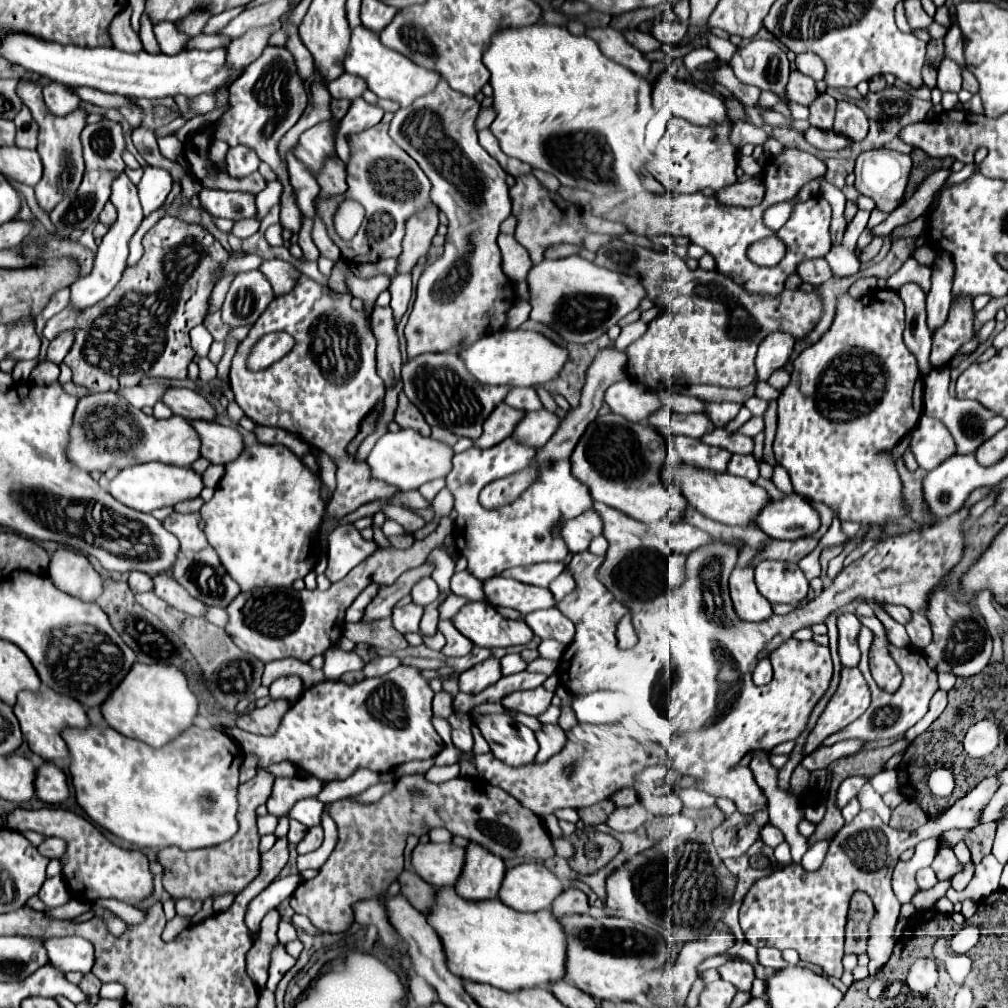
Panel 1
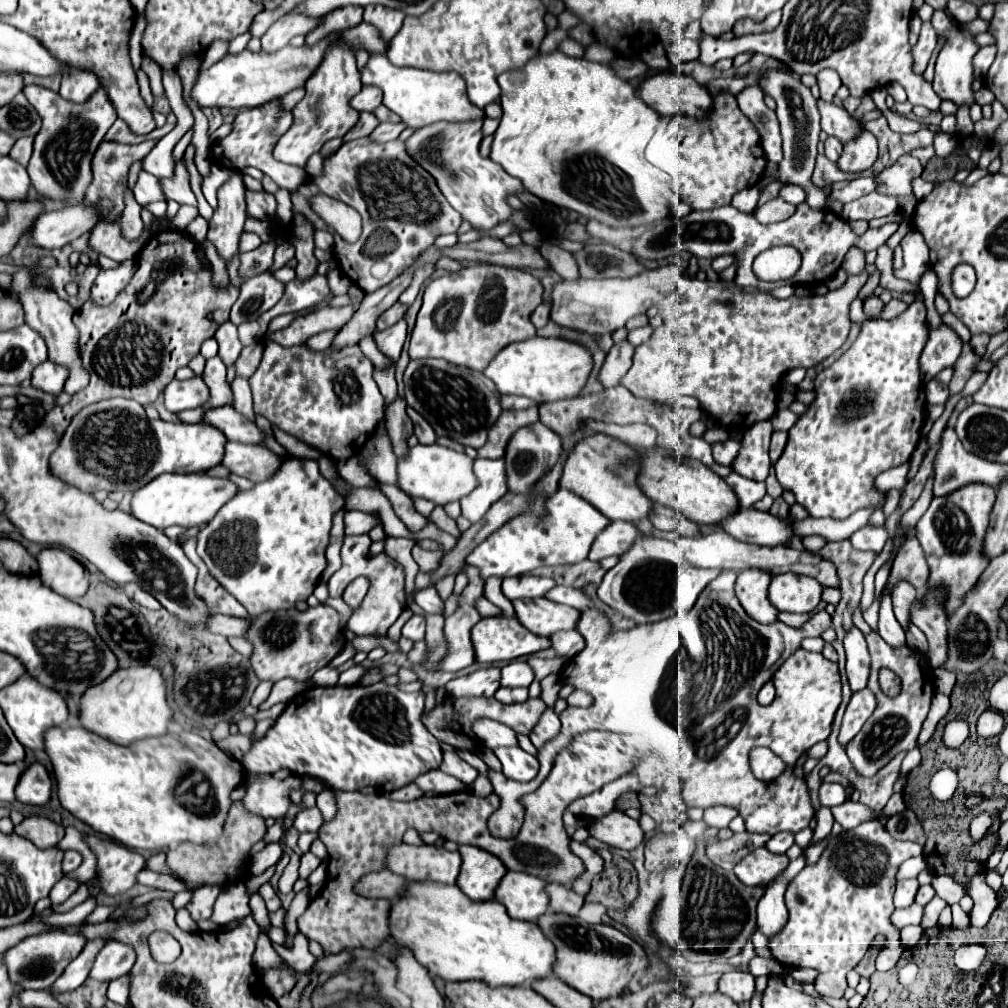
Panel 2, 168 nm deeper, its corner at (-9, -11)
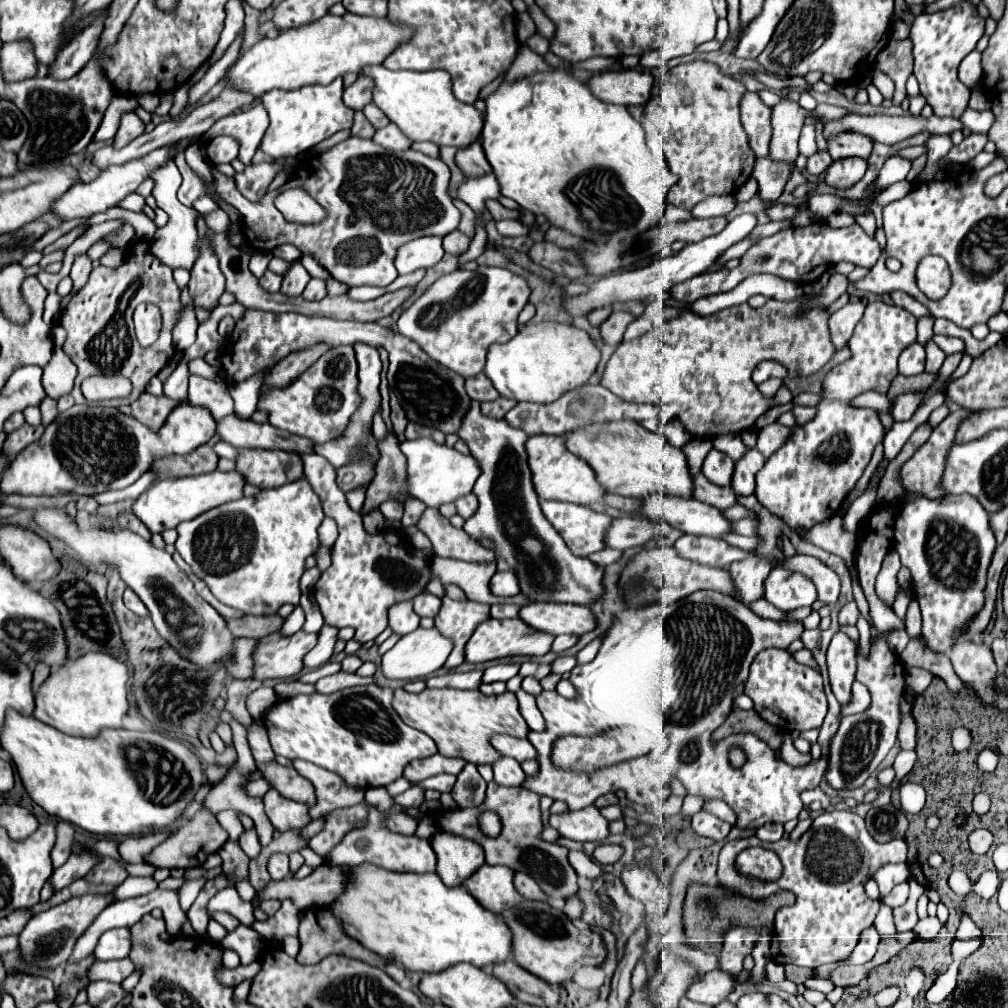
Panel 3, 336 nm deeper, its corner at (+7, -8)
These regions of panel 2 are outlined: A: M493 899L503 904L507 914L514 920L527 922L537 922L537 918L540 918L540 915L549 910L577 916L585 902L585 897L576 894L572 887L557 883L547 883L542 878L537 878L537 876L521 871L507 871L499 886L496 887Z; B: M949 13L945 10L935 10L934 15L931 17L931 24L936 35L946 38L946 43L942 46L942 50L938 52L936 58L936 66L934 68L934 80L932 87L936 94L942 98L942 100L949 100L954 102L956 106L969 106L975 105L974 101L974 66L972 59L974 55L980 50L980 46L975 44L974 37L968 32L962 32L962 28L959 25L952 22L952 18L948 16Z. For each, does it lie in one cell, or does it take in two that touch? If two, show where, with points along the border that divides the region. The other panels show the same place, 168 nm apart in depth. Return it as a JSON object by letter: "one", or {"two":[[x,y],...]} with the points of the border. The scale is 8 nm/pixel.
{"A":{"two":[[547,883],[544,888],[549,901],[547,905],[550,909]]},"B":"one"}

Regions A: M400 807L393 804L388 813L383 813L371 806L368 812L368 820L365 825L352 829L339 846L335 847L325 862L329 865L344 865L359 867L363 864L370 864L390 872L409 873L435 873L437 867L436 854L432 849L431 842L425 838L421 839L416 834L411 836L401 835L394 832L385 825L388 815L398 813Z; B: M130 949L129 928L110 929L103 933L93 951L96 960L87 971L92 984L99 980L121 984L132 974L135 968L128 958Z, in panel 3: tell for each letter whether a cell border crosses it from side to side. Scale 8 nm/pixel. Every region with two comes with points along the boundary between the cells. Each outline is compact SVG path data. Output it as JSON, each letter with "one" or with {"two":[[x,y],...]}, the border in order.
{"A":"one","B":{"two":[[127,958],[111,960],[95,961]]}}

